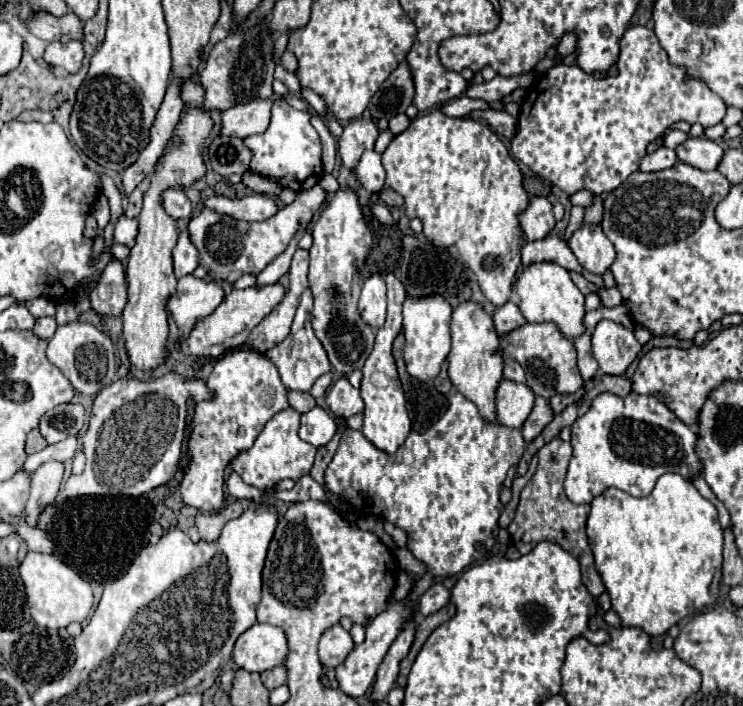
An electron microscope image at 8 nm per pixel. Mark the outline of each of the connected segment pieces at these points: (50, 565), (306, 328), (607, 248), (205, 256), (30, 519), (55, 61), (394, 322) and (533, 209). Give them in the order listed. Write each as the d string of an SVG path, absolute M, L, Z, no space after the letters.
M28 552L28 556L20 564L20 578L26 586L32 618L42 628L58 630L66 628L70 622L83 623L91 617L94 610L94 595L90 581L82 578L72 566L62 564L58 558Z
M306 290L306 292L302 294L302 300L300 300L298 312L296 312L296 316L294 316L292 330L290 330L288 338L265 352L265 355L277 366L284 386L290 388L290 390L308 392L308 390L312 388L312 384L314 384L322 374L326 374L326 372L330 370L330 362L328 362L326 350L324 350L324 346L320 344L320 340L316 338L310 320L312 320L312 292Z
M582 224L582 228L570 238L568 246L590 274L602 276L614 262L614 246L600 226Z
M316 184L306 192L298 192L292 204L278 210L276 216L270 216L266 222L234 220L230 216L222 216L214 210L204 208L188 224L190 238L194 240L194 246L200 252L200 264L204 264L212 280L238 280L242 274L258 274L288 248L290 240L300 228L306 228L312 222L326 196L326 190Z
M46 462L34 472L32 486L30 486L30 498L24 508L24 520L28 526L36 526L40 512L48 504L54 502L58 488L60 488L62 472L64 472L64 464L60 462Z
M70 40L66 44L62 42L50 42L44 52L44 60L50 62L54 68L62 70L64 74L74 74L82 68L84 60L84 46L82 42Z
M386 274L386 286L388 286L388 318L386 318L386 324L376 332L374 350L362 368L364 380L362 380L360 394L366 404L364 406L364 428L362 428L364 436L376 448L392 454L404 444L406 436L410 434L410 418L406 412L406 398L404 398L402 384L398 380L396 362L392 358L392 342L402 328L402 302L406 298L406 292L404 292L404 284L394 274Z
M544 196L532 198L528 208L520 216L520 224L522 224L528 240L542 240L542 238L546 238L552 232L554 224L556 224L550 200L544 198Z

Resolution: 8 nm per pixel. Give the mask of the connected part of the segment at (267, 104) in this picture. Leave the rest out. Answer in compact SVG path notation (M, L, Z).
M252 100L224 110L220 134L234 138L262 134L270 124L270 108L272 108L270 100Z

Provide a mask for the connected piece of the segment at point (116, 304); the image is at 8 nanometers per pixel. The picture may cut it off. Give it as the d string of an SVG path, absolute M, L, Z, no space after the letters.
M112 258L90 292L90 304L98 316L120 316L126 302L126 274L122 264Z

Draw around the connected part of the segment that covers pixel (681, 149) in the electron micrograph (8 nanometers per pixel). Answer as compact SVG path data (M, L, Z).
M688 136L688 140L676 148L676 154L682 162L698 170L716 170L724 156L724 148L706 136L700 138Z

